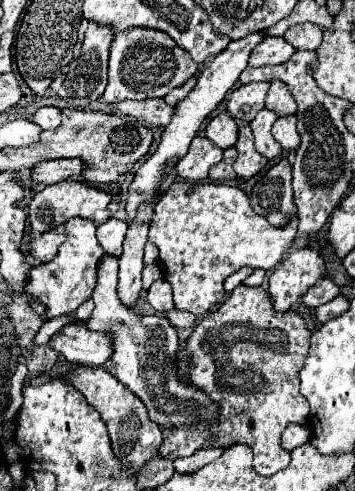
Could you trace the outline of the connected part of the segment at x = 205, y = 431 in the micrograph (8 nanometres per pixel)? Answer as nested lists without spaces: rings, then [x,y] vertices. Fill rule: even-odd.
[[[238,285],[230,297],[210,311],[192,331],[186,343],[186,357],[192,359],[192,377],[190,385],[196,385],[200,391],[208,393],[212,401],[220,403],[218,424],[198,425],[198,427],[174,427],[170,435],[164,437],[160,445],[160,457],[164,459],[180,459],[190,457],[202,448],[226,449],[235,444],[252,447],[256,459],[256,473],[274,475],[282,471],[290,463],[290,453],[280,447],[280,435],[288,423],[305,423],[308,421],[309,404],[300,393],[298,373],[308,357],[310,349],[310,331],[300,317],[298,311],[290,309],[286,313],[278,313],[272,305],[272,299],[262,287],[244,287]]]

